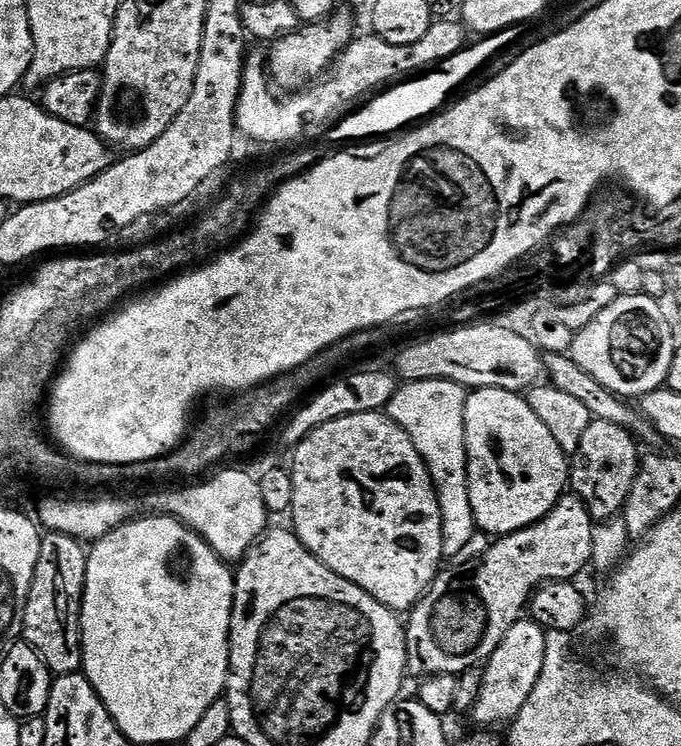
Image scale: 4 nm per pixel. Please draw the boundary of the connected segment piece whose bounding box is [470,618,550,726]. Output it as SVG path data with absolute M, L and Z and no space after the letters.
M522 618L514 622L510 630L506 630L506 638L502 638L498 650L494 650L494 654L482 668L484 673L482 694L478 696L478 702L470 713L470 719L476 726L496 726L492 724L508 726L519 717L522 706L526 706L526 698L530 698L542 674L549 639L546 629L531 618Z

